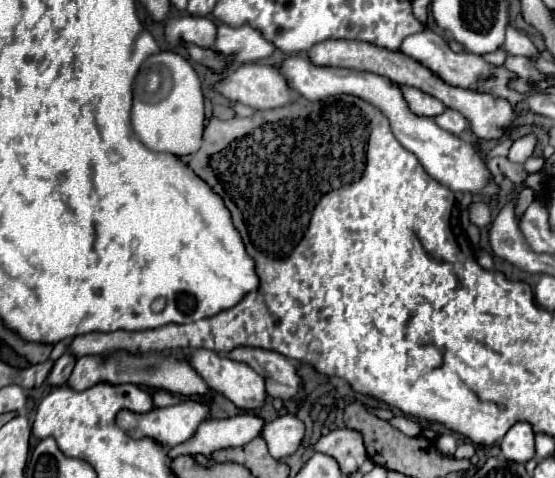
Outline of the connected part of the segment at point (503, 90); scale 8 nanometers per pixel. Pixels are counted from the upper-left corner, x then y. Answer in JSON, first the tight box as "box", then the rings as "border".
{"box":[399,26,525,106],"border":[[[425,26],[423,32],[417,32],[417,34],[411,34],[409,38],[405,38],[399,46],[399,52],[403,52],[403,54],[411,56],[413,60],[417,60],[419,64],[427,66],[445,84],[459,86],[459,88],[471,88],[477,92],[489,92],[489,94],[509,100],[511,106],[517,106],[519,102],[525,100],[525,94],[521,94],[509,86],[509,82],[515,78],[515,74],[511,70],[507,70],[505,66],[493,66],[493,64],[485,62],[481,56],[471,54],[471,52],[453,52],[449,48],[449,44],[443,40],[443,36],[437,34],[435,30],[431,30],[429,26]]]}

